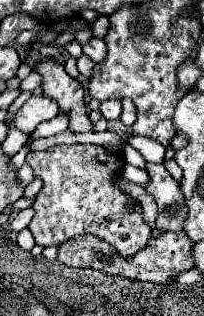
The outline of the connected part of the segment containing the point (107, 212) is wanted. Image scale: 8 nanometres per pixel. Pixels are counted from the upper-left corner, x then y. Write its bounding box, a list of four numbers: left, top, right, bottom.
[27,144,151,258]

